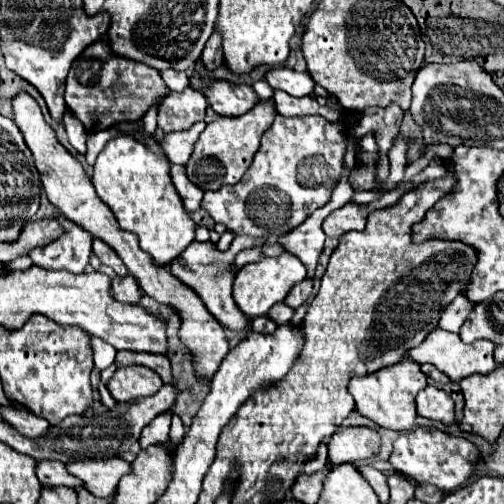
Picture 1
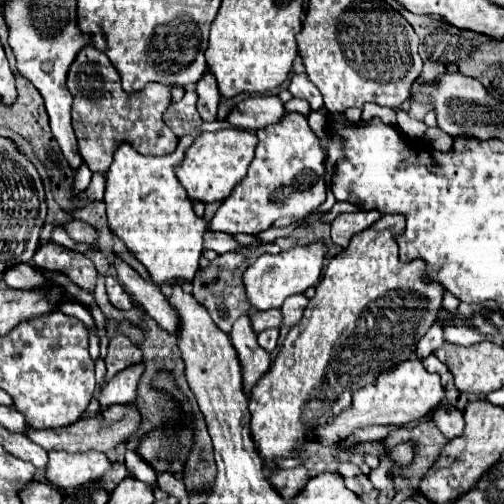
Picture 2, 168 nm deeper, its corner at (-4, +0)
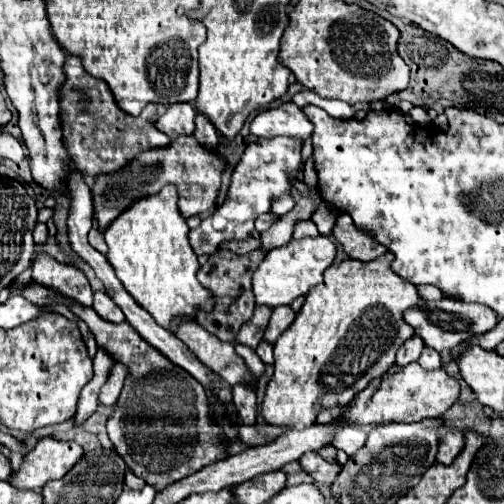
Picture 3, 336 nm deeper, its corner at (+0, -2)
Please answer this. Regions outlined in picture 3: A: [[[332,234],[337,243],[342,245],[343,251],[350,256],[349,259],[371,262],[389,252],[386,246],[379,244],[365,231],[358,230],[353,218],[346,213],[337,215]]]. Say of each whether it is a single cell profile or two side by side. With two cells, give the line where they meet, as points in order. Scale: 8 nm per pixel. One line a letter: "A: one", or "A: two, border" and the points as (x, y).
A: one

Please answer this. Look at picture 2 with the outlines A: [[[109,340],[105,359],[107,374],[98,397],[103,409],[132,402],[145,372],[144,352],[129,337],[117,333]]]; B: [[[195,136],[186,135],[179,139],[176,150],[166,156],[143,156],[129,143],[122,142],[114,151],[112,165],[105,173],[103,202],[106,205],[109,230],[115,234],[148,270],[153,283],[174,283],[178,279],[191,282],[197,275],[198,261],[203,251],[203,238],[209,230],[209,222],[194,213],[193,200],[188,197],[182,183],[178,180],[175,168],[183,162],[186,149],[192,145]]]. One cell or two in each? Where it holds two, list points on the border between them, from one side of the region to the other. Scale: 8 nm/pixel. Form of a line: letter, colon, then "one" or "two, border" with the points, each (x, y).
A: two, border (142, 363), (125, 367), (105, 381)
B: one

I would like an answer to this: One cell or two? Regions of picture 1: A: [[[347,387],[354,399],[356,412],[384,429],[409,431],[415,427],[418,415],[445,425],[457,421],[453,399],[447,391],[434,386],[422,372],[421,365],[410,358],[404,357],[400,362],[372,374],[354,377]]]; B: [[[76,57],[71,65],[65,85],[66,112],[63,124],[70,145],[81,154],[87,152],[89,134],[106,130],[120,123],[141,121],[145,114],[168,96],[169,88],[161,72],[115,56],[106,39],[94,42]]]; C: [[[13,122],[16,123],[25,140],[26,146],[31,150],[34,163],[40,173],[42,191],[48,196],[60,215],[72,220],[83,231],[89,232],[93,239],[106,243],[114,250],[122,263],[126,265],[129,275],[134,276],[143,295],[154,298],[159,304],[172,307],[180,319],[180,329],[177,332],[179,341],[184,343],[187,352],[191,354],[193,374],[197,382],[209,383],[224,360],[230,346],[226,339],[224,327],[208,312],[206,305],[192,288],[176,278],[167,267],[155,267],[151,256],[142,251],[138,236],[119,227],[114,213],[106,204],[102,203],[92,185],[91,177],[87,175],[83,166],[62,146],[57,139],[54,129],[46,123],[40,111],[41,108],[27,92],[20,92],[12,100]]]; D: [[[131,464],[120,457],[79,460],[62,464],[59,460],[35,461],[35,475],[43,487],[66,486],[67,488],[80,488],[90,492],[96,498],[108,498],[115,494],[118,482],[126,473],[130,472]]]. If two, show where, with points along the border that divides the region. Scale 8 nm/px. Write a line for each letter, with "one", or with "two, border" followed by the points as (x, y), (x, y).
A: two, border (431, 383), (416, 395), (416, 411), (419, 414)
B: two, border (67, 107), (79, 121), (88, 134)
C: one
D: two, border (65, 465), (65, 469), (79, 481), (81, 486)

